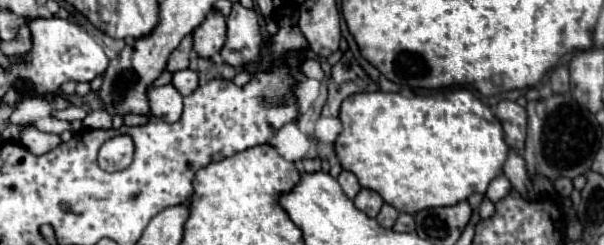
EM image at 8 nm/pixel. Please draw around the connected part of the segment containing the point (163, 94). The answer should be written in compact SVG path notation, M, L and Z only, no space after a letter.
M166 84L166 86L160 86L160 88L150 88L148 100L150 100L150 112L154 116L162 118L168 124L180 120L182 96L172 84Z

